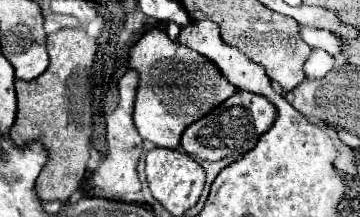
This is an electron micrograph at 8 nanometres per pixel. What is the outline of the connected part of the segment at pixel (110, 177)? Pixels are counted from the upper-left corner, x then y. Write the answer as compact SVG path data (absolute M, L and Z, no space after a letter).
M128 70L120 82L120 102L118 108L106 116L106 136L108 136L108 156L100 162L98 170L92 174L94 182L94 194L114 200L120 194L128 192L140 192L140 180L136 172L138 158L142 154L142 138L134 126L134 102L136 102L136 90L138 90L138 76L136 70Z

